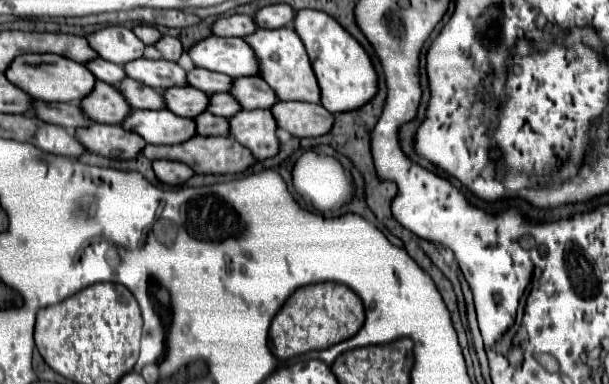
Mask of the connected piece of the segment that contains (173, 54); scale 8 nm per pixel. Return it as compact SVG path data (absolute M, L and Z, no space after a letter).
M163 36L159 42L155 42L151 46L145 46L143 56L151 58L151 60L173 60L173 62L177 62L181 54L183 54L181 42L173 36Z

